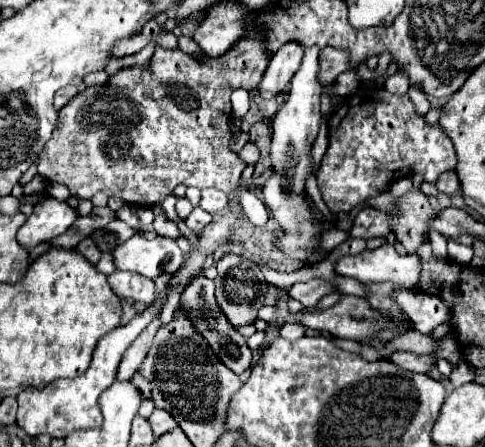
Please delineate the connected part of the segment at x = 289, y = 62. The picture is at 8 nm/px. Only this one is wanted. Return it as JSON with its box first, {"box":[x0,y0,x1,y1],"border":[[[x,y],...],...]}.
{"box":[258,41,304,99],"border":[[[288,41],[286,45],[282,45],[276,51],[276,55],[270,59],[264,79],[258,85],[260,95],[264,99],[270,99],[270,97],[282,93],[288,87],[294,73],[300,69],[302,57],[304,57],[304,47],[298,41]]]}

